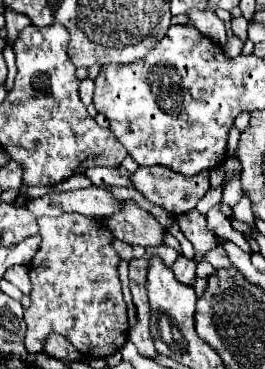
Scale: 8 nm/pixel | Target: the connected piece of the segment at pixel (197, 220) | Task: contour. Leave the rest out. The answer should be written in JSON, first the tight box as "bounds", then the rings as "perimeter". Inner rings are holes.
{"bounds":[177,210,219,262],"perimeter":[[[191,210],[183,216],[179,216],[177,222],[179,222],[185,238],[195,248],[195,258],[193,258],[195,262],[201,262],[203,256],[219,244],[217,236],[207,228],[207,218],[199,210]]]}

